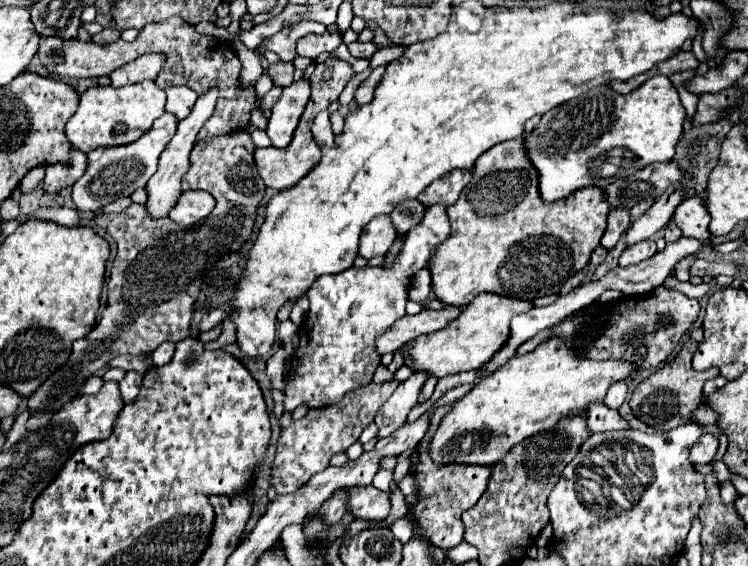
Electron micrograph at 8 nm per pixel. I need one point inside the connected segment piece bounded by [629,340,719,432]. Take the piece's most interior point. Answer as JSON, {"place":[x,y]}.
{"place":[668,398]}

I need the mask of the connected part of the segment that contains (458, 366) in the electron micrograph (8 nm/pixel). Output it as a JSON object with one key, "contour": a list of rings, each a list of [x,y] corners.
{"contour":[[[479,294],[469,306],[463,308],[461,316],[447,324],[443,330],[413,340],[409,344],[409,350],[405,350],[405,364],[413,370],[427,370],[435,378],[477,370],[487,364],[487,360],[491,360],[509,340],[511,318],[515,314],[529,312],[531,308],[533,302],[529,300],[507,298],[499,294]]]}

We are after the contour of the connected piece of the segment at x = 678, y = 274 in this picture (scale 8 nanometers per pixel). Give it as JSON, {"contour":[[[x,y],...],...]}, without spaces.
{"contour":[[[695,255],[688,256],[687,258],[684,258],[683,260],[679,261],[672,270],[672,275],[677,278],[678,280],[681,280],[682,282],[689,281],[690,277],[689,270],[694,263],[694,261],[697,259]]]}

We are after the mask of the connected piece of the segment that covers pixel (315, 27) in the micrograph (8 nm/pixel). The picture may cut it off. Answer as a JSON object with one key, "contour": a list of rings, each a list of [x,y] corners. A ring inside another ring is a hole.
{"contour":[[[299,22],[299,24],[291,24],[291,26],[287,26],[287,28],[283,28],[281,32],[277,32],[277,34],[273,34],[273,36],[269,36],[269,38],[265,38],[261,44],[259,44],[259,58],[261,58],[261,66],[263,68],[267,68],[267,60],[265,60],[265,56],[263,56],[263,52],[267,52],[267,50],[271,50],[271,52],[275,52],[281,60],[293,60],[295,56],[297,56],[297,52],[295,52],[295,44],[297,44],[297,40],[301,38],[301,36],[305,36],[305,34],[321,34],[323,30],[327,30],[327,26],[323,26],[323,24],[319,24],[319,22]]]}

